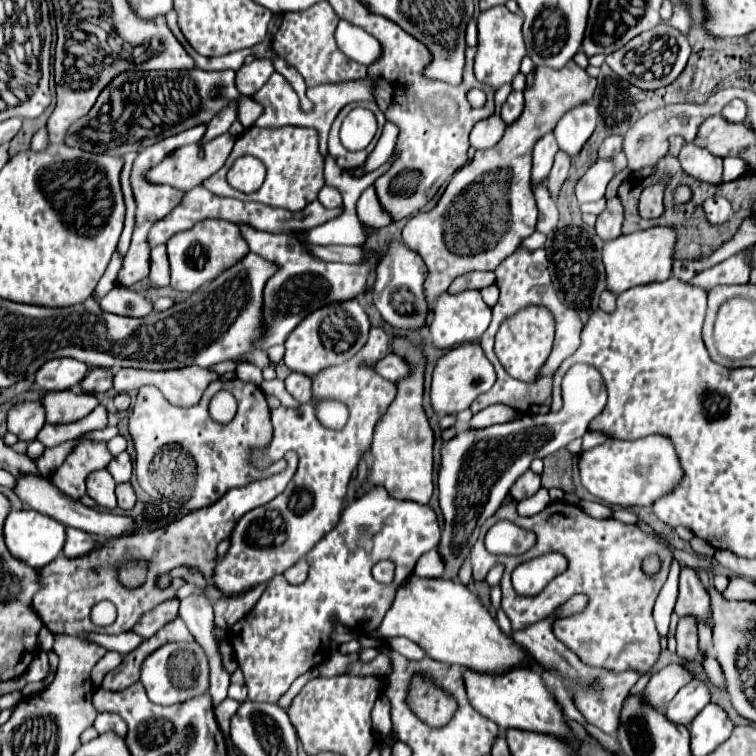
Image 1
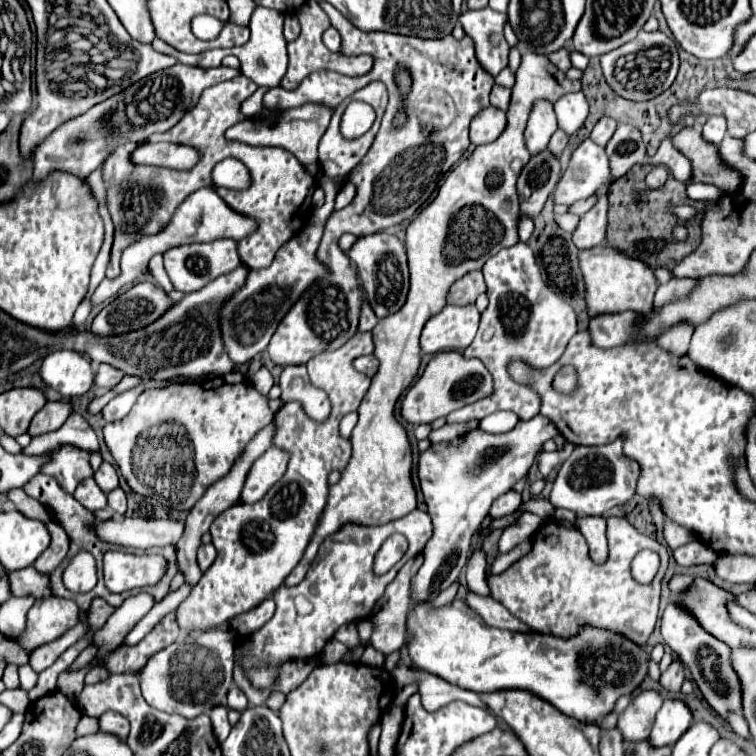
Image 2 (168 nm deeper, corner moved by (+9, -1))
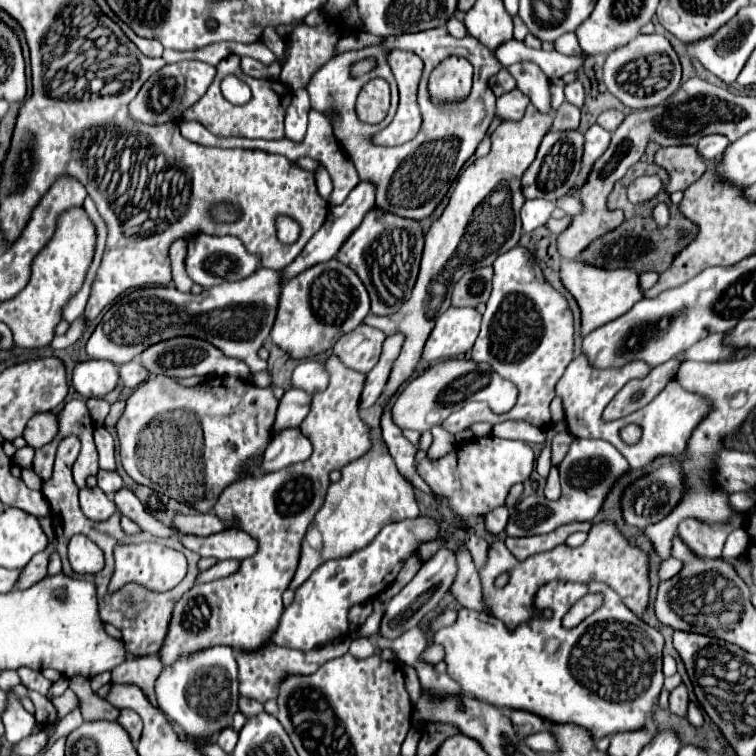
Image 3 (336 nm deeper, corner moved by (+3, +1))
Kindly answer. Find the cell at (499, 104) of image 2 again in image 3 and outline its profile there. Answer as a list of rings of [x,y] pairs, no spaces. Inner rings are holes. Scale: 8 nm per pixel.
[[[500,69],[500,71],[490,79],[490,87],[492,87],[494,95],[500,97],[500,95],[512,91],[512,89],[516,87],[516,81],[512,79],[512,75],[510,75],[506,69]]]

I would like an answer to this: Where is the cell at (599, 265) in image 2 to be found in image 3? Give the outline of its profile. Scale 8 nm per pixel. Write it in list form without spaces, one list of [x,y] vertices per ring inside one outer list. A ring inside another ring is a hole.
[[[572,259],[572,261],[564,261],[560,265],[560,281],[570,291],[570,295],[576,299],[576,303],[580,307],[582,337],[586,337],[596,327],[624,315],[626,311],[632,309],[632,305],[636,301],[642,299],[642,291],[638,287],[638,273],[628,271],[628,269],[606,271],[606,269],[598,269],[598,267],[580,263],[578,259]]]

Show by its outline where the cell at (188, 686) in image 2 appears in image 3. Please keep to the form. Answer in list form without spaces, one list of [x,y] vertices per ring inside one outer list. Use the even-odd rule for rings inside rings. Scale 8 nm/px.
[[[212,647],[206,651],[200,651],[196,655],[188,655],[186,659],[180,659],[178,663],[164,667],[156,681],[156,697],[160,709],[172,717],[186,735],[194,739],[208,739],[216,733],[220,733],[224,727],[232,723],[232,715],[238,711],[238,667],[236,667],[236,657],[232,655],[234,649],[230,647]]]

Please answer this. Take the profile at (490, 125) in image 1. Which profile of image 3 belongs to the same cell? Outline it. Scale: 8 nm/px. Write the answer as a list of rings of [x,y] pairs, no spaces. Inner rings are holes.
[[[512,89],[508,95],[498,97],[496,101],[496,115],[500,115],[504,121],[518,121],[528,107],[528,97],[520,95],[520,89]]]

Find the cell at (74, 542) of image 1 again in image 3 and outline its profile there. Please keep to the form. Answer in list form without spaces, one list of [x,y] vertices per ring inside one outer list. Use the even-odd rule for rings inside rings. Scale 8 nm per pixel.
[[[50,543],[48,549],[44,549],[42,553],[38,553],[38,555],[32,559],[32,563],[28,563],[28,567],[24,567],[24,569],[20,571],[20,579],[18,579],[18,583],[16,583],[16,589],[28,589],[28,587],[32,587],[34,583],[38,583],[40,579],[46,577],[48,555],[50,555],[52,549],[54,549],[54,545]]]

